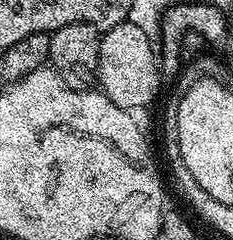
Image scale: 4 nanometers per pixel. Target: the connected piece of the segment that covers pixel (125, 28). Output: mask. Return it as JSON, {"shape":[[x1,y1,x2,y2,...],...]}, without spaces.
{"shape":[[128,22,106,29,102,38,97,84,103,95,108,96,117,106,128,110,153,103,159,92,159,84,161,85,160,61,153,41,145,36,140,27]]}

